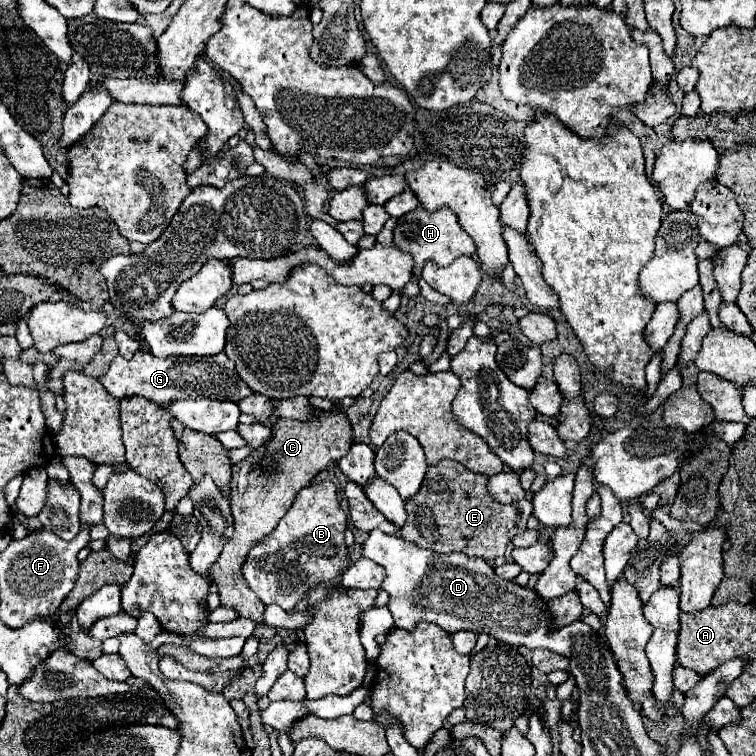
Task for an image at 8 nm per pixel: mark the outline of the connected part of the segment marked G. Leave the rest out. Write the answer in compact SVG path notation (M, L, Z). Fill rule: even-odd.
M138 350L130 360L116 356L104 376L100 376L102 386L118 400L128 396L144 396L158 406L168 408L168 400L180 398L218 398L218 400L232 400L238 402L252 394L252 390L236 376L232 362L224 356L224 352L214 356L170 356L170 358L156 358L150 352Z

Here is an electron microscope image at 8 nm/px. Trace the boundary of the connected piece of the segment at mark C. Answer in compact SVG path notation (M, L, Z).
M340 410L318 412L318 418L312 418L308 422L280 418L280 424L272 428L272 434L272 440L268 440L262 448L252 450L246 460L234 464L230 496L234 536L224 544L224 550L218 562L212 566L210 576L210 580L220 588L222 606L232 606L240 616L258 622L258 628L254 632L256 638L274 638L276 630L262 624L264 604L242 580L244 576L240 572L240 564L244 564L248 548L252 548L256 540L262 540L276 528L280 518L292 506L298 490L308 486L312 478L322 472L332 460L340 460L352 446L352 428L348 418Z

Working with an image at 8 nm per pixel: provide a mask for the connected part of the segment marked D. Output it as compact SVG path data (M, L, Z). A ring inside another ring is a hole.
M376 530L368 534L362 554L386 572L380 590L390 596L386 608L394 616L396 628L412 630L418 622L432 622L450 634L458 630L486 632L506 644L524 646L524 610L548 610L530 588L498 578L488 562L468 558L460 552L426 552L400 536L388 536Z

